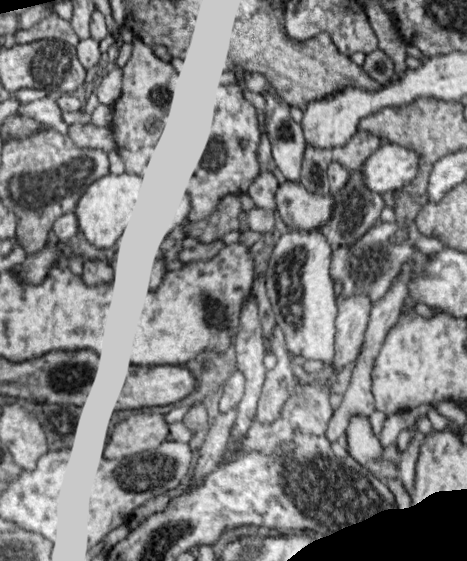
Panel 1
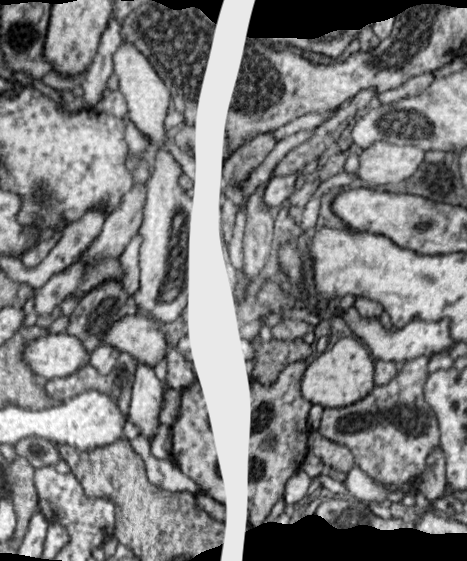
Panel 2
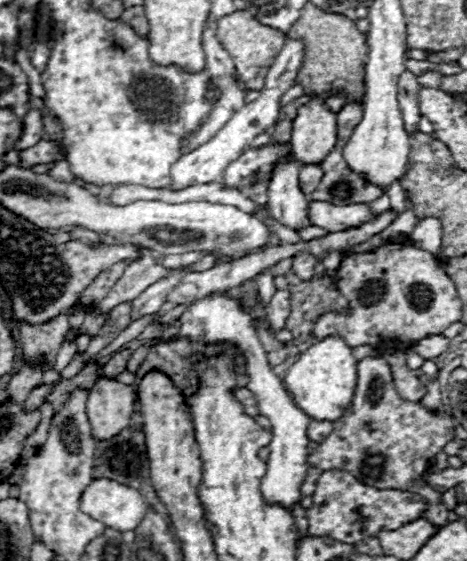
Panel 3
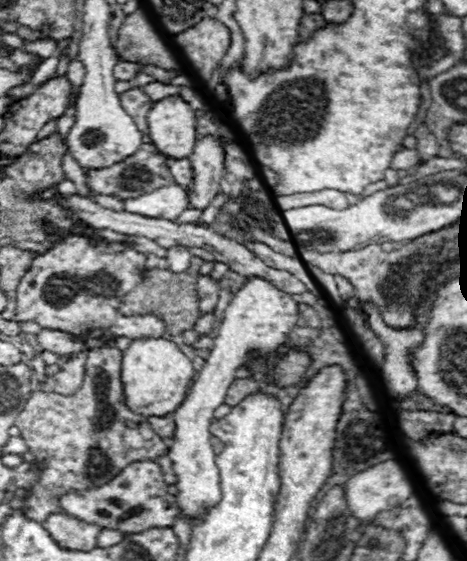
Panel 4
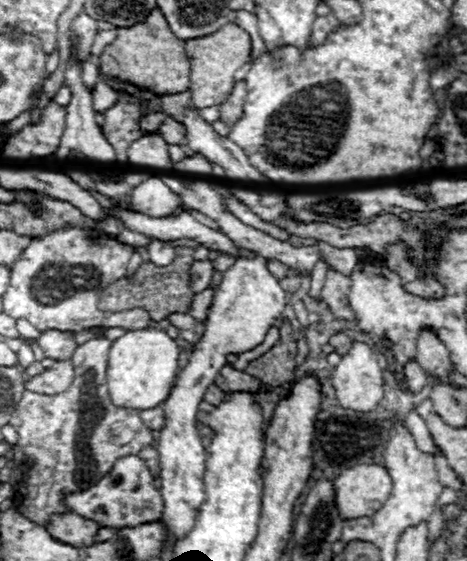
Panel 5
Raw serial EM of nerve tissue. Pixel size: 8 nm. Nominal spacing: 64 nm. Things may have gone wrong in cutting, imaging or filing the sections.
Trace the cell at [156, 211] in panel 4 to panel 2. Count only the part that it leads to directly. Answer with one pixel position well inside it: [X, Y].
[147, 400]

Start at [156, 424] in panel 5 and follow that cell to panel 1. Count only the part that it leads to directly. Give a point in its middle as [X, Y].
[65, 227]

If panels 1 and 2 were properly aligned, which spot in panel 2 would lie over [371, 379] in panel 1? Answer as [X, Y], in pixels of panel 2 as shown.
[122, 154]

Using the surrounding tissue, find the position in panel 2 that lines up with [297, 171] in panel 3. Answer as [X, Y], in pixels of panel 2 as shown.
[101, 341]

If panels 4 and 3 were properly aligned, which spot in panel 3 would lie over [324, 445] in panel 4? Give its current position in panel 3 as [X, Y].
[158, 455]

